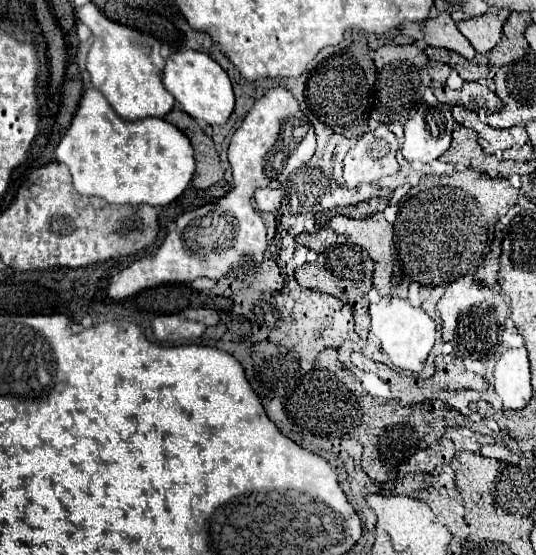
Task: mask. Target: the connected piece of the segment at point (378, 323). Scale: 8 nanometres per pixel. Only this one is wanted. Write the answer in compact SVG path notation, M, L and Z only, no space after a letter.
M384 297L378 303L370 305L370 317L372 317L372 333L380 339L384 353L390 357L390 361L408 371L422 371L424 361L434 345L434 333L436 323L422 311L420 307L412 307L408 299L398 297Z

